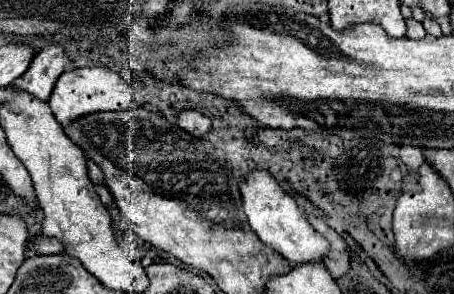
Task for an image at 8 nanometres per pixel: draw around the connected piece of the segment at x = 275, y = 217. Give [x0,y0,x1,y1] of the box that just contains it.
[241,170,329,264]

